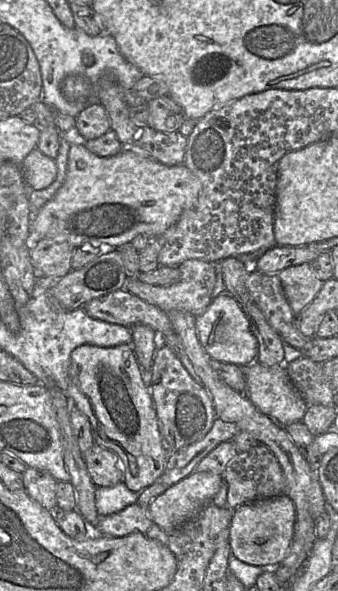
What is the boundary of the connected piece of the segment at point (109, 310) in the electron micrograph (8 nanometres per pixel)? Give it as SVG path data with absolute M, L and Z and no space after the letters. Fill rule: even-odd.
M124 288L92 299L83 307L89 316L111 324L130 328L136 324L148 325L157 334L174 331L166 312Z

